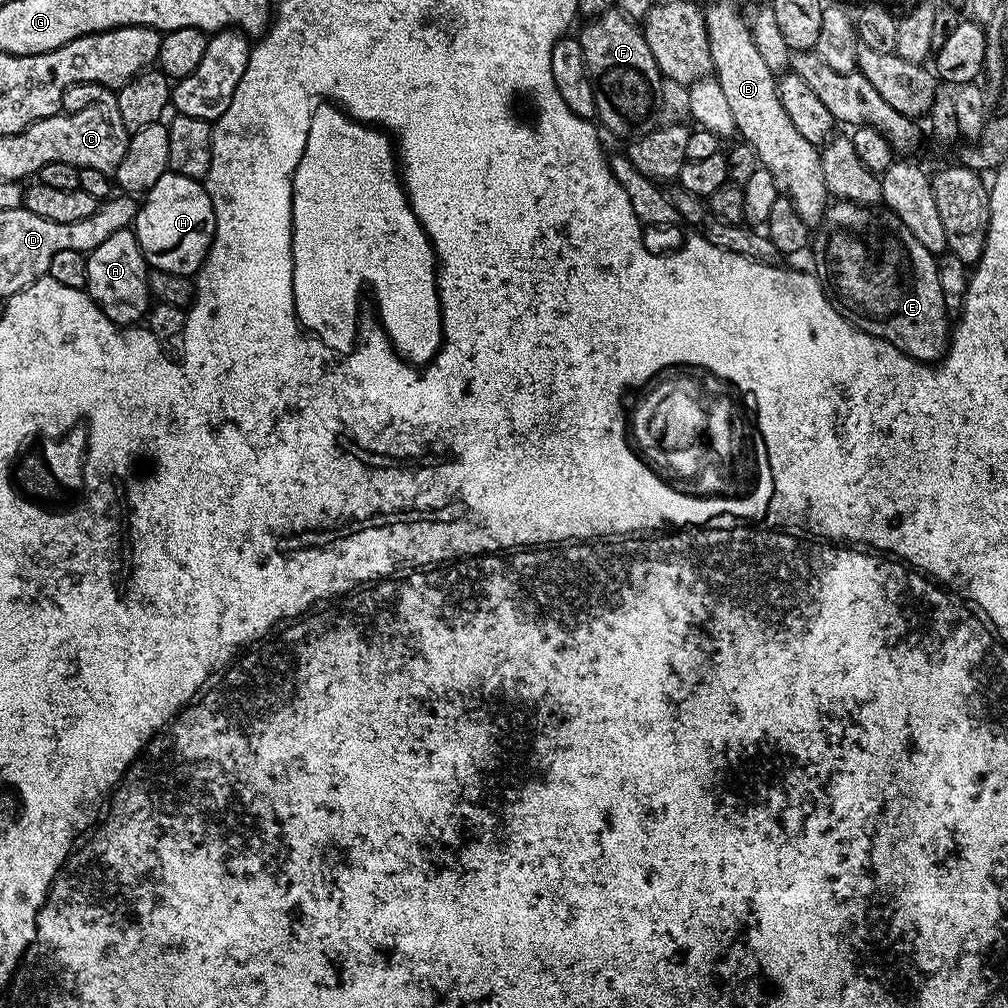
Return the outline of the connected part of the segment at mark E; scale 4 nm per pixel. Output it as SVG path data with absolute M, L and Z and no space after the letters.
M845 200L829 203L824 218L810 240L810 253L816 263L814 275L825 292L834 293L834 303L852 327L869 332L879 340L894 345L915 360L936 362L943 357L950 343L950 313L944 301L944 291L938 282L938 260L926 250L910 230L892 212L863 208Z

